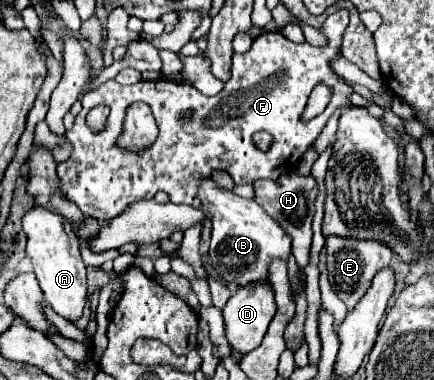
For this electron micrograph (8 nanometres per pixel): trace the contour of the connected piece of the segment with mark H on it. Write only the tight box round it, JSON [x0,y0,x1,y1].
[253,174,317,268]

